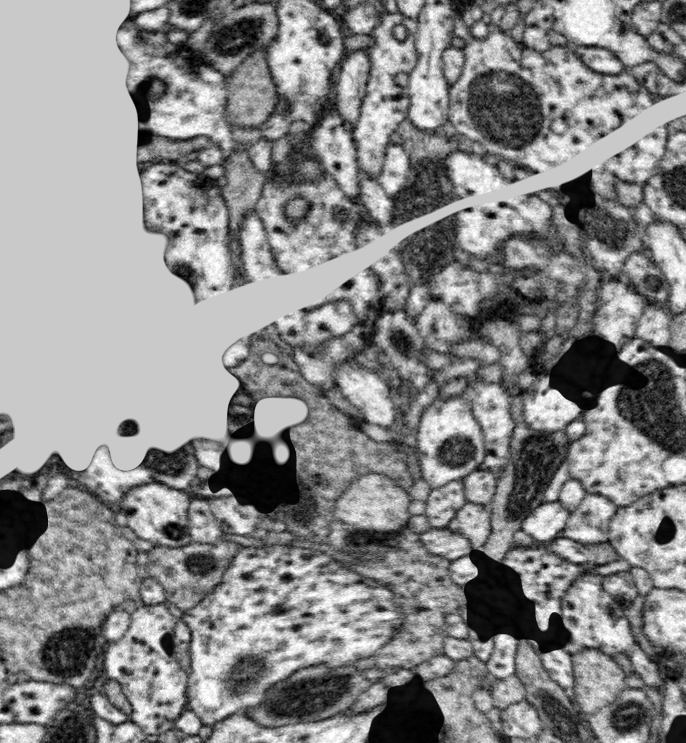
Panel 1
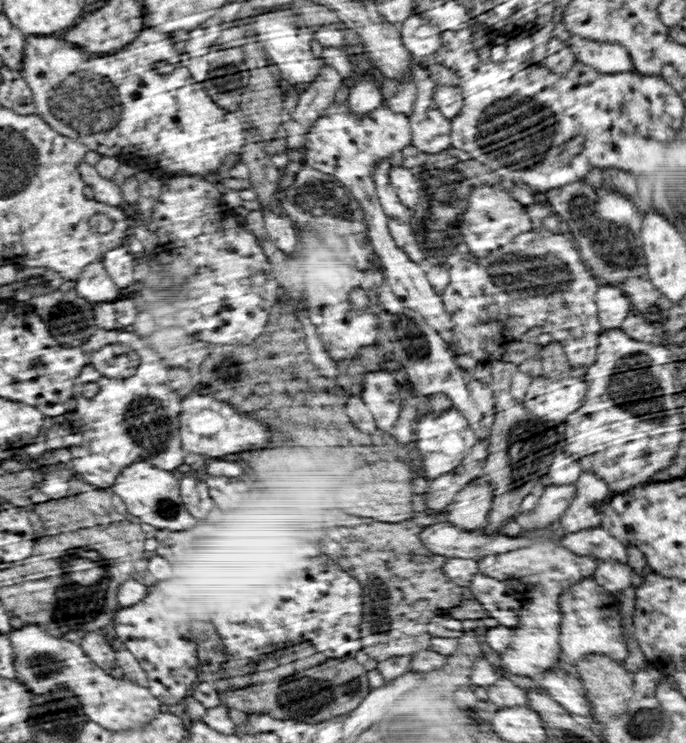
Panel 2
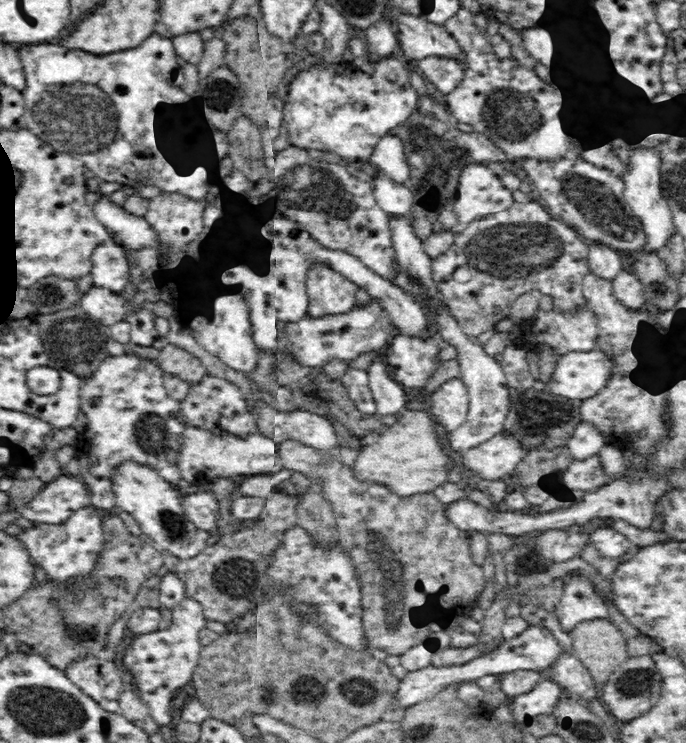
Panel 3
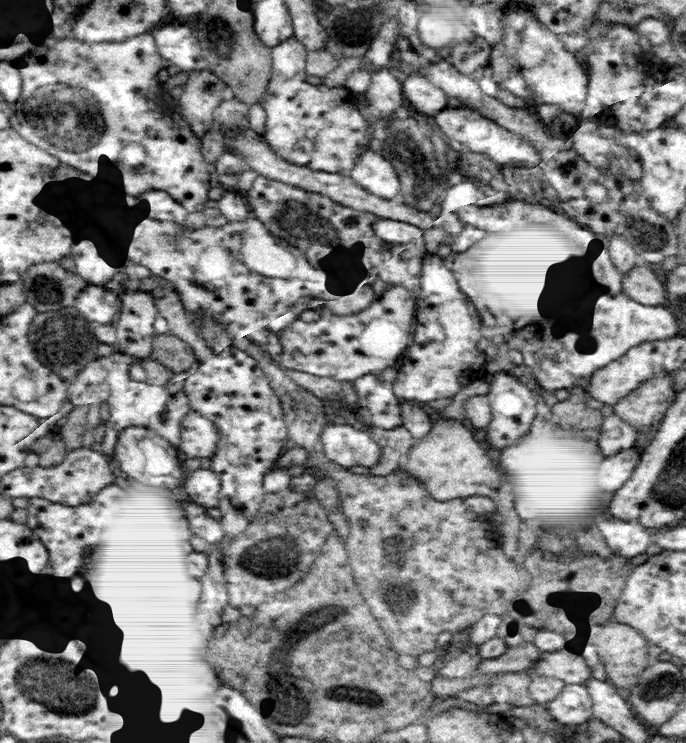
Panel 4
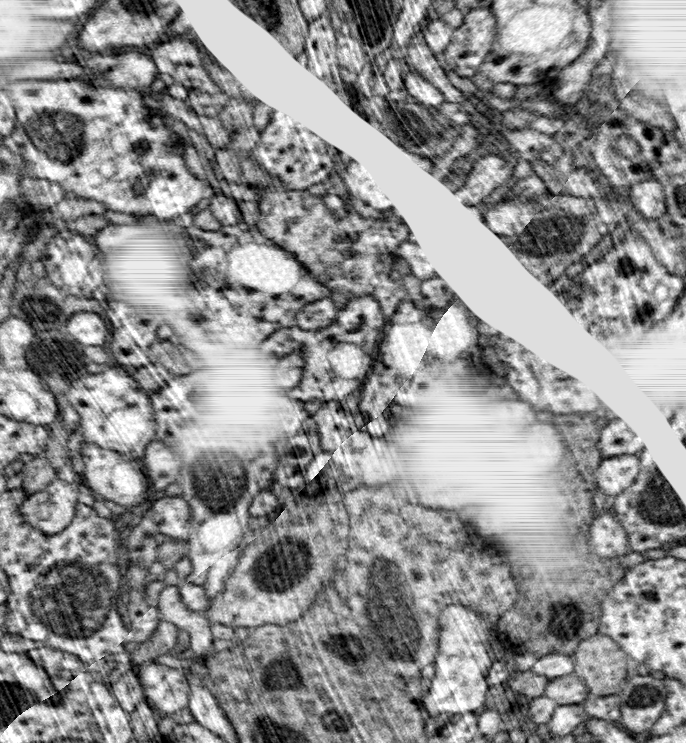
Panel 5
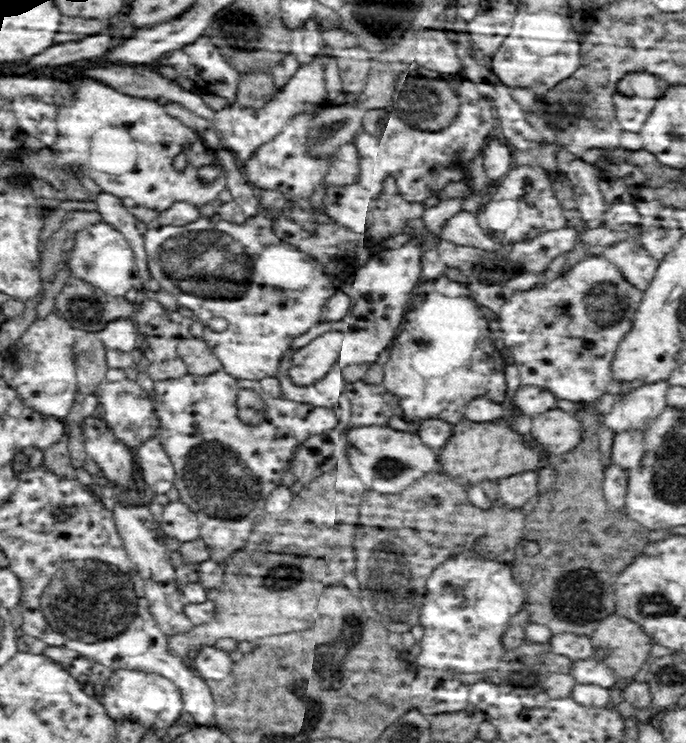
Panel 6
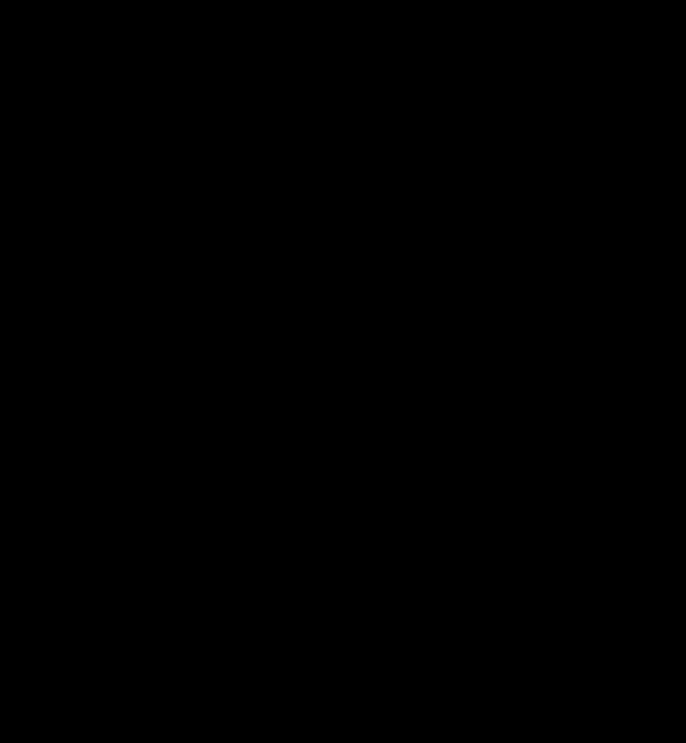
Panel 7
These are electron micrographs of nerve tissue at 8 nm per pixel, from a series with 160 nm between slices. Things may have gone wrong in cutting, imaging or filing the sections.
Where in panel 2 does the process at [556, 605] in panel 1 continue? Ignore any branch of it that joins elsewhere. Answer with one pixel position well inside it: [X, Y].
[539, 573]

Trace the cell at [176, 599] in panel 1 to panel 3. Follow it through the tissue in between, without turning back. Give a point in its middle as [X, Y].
[235, 578]

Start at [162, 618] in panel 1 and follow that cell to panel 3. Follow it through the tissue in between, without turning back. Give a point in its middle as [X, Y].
[163, 662]

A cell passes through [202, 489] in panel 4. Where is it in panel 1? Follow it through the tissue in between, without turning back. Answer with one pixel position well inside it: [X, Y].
[204, 528]

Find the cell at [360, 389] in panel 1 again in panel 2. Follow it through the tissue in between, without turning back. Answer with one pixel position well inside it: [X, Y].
[381, 391]

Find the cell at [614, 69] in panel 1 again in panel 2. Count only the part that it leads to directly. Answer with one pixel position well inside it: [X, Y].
[608, 58]

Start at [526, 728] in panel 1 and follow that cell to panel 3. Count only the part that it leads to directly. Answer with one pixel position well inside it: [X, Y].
[543, 700]

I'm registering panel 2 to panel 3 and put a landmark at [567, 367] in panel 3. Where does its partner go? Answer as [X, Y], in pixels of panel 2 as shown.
[566, 392]

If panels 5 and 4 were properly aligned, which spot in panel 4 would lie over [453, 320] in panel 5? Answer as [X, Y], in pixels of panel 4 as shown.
[466, 315]

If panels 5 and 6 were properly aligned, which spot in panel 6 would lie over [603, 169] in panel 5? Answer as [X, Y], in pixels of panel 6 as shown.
[569, 202]

